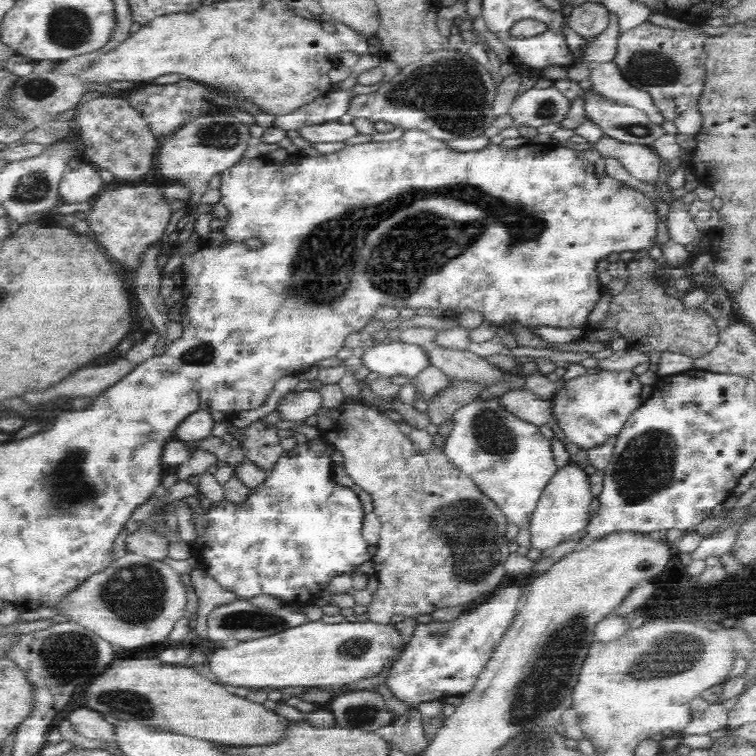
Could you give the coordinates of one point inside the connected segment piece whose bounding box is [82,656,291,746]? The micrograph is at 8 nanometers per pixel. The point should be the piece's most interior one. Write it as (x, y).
(175, 698)

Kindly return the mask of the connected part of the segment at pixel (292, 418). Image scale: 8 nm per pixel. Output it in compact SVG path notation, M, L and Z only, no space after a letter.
M290 391L280 399L275 410L282 422L302 422L308 416L312 416L320 405L322 405L322 398L318 392Z

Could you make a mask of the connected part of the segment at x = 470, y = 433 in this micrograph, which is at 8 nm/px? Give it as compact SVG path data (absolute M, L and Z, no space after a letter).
M502 396L467 403L466 406L454 411L450 421L451 431L442 448L446 458L469 476L484 494L496 502L506 513L508 522L513 522L519 529L528 530L527 522L530 513L534 510L542 490L557 472L551 441L540 433L539 426L526 422L526 419L521 419L517 414L512 413L502 403Z

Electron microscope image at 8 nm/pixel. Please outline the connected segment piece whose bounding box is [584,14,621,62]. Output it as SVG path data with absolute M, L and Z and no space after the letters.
M610 14L606 30L587 44L584 50L585 62L608 62L615 59L620 27L614 14Z

